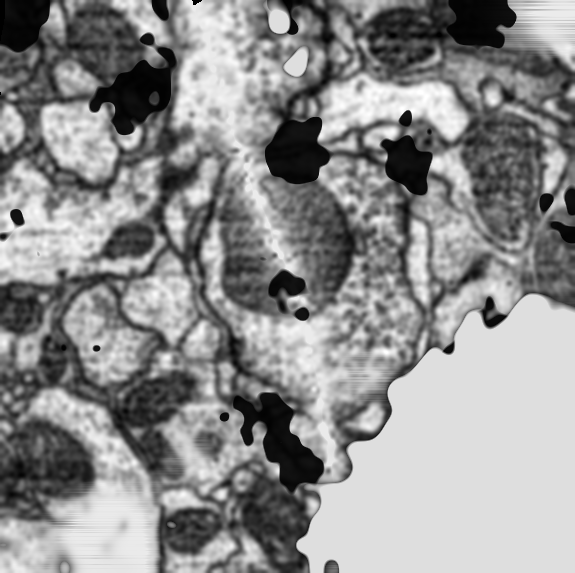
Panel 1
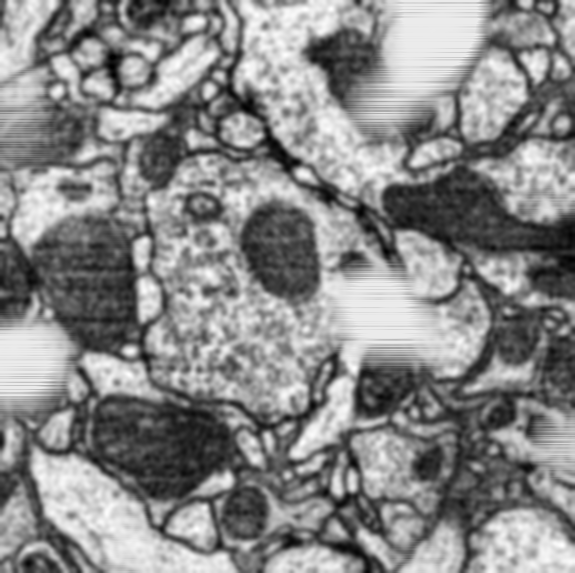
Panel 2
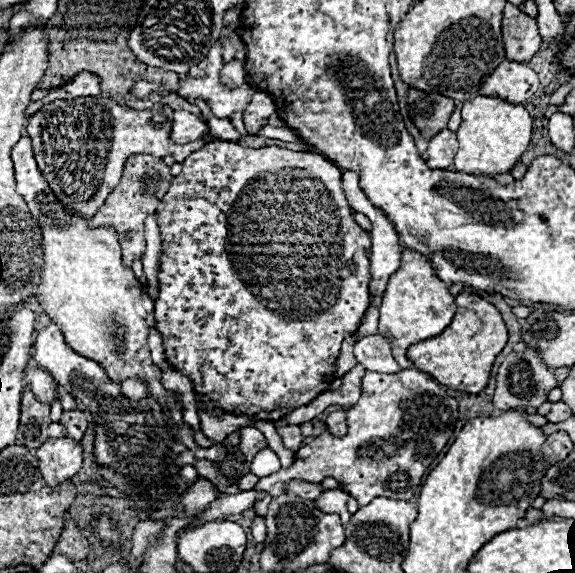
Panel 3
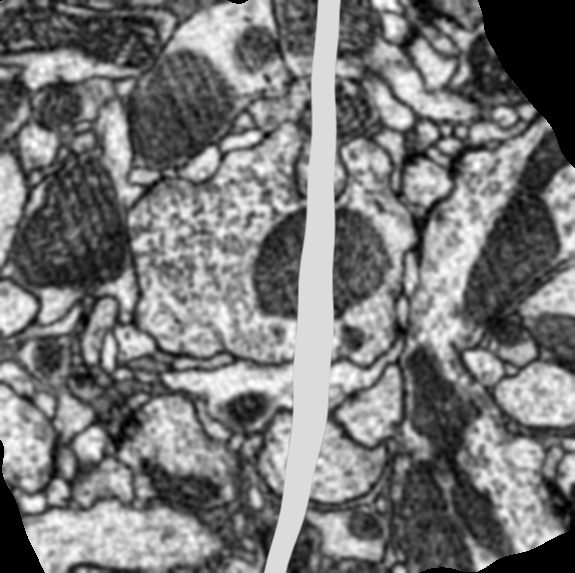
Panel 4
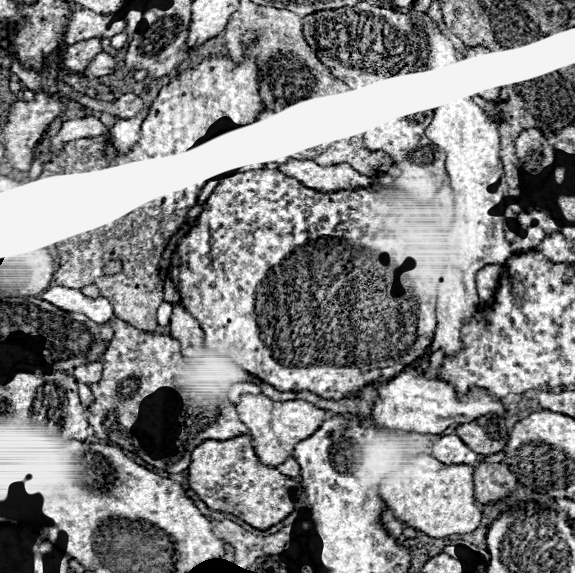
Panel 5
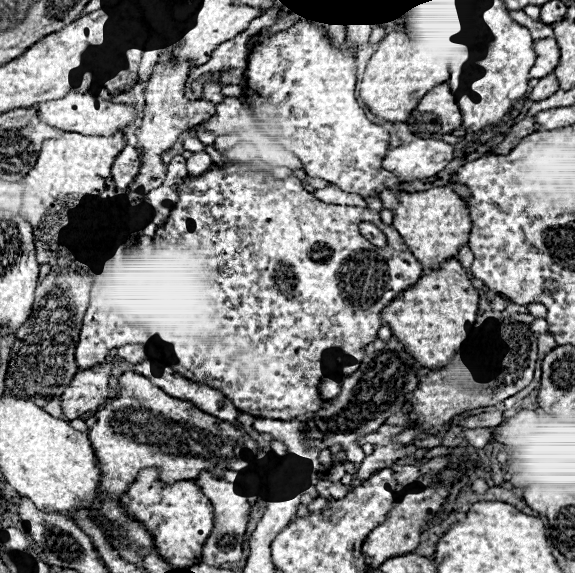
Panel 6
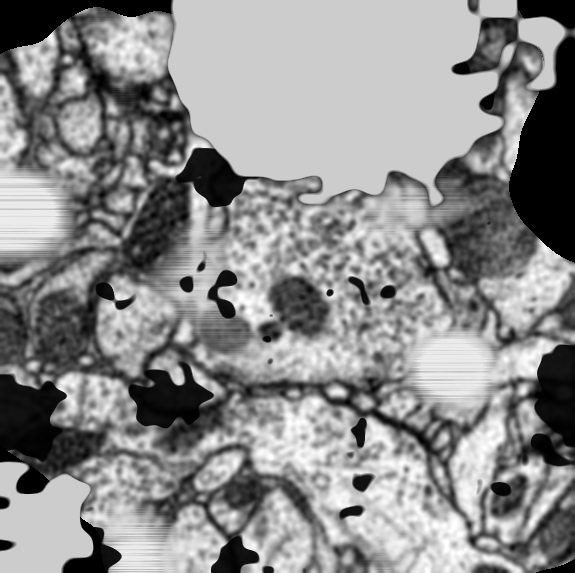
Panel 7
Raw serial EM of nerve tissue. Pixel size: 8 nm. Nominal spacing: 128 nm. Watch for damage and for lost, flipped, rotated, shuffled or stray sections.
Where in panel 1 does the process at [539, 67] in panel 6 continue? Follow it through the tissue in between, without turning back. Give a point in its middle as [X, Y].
[69, 79]

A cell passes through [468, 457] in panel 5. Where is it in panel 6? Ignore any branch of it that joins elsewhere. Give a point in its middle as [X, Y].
[424, 158]

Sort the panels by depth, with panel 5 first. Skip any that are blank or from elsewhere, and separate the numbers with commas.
5, 1, 3, 4, 2, 7, 6

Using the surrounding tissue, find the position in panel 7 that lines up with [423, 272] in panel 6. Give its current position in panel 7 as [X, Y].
[172, 359]

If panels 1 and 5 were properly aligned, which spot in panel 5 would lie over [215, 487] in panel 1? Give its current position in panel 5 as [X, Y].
[86, 383]

